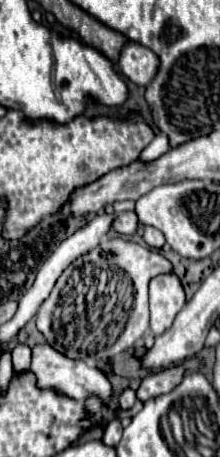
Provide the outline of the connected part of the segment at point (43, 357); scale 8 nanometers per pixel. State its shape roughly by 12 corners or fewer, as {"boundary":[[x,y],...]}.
{"boundary":[[48,343],[32,347],[30,369],[38,387],[72,399],[118,397],[136,403],[124,387],[116,393],[100,369],[70,359]]}

